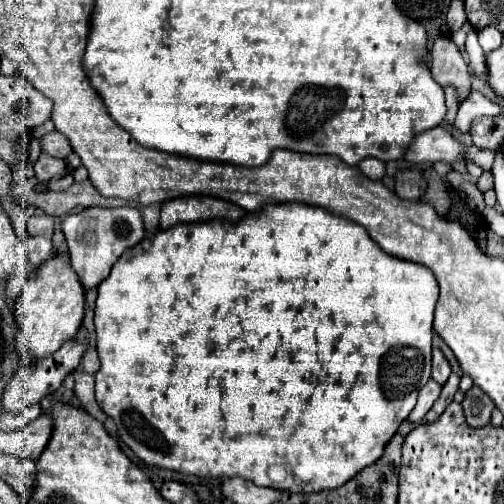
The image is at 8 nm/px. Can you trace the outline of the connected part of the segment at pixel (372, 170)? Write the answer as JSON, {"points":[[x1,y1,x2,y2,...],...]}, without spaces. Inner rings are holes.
{"points":[[366,158,358,165,360,171,370,179,379,180,385,175,385,163,376,158]]}

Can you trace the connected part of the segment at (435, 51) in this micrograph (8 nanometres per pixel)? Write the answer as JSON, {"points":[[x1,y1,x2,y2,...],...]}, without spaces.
{"points":[[447,37,435,39,431,47,431,73,437,83,449,85,453,83,461,97,467,97,467,87,469,87,469,71,467,63,463,61,459,49,455,43]]}

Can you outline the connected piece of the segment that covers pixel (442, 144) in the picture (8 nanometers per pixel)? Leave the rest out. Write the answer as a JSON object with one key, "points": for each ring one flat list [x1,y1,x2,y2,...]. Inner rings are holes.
{"points":[[435,127,433,131,425,131,423,135,419,135,419,139,411,143,405,159,413,163,443,161,449,165,461,159,479,165,483,171,489,171,493,165,493,155,493,151,483,151,473,143,463,145,449,133,447,127]]}

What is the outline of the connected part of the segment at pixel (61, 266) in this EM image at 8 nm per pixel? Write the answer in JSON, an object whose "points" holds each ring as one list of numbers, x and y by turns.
{"points":[[67,253,53,255,47,263,43,263,43,267,39,267,39,271,33,273,33,277,35,279,29,279,15,305,15,319,19,323,17,337,23,339,23,349,29,357,43,359,75,337,83,321,85,297,79,277,71,271]]}

